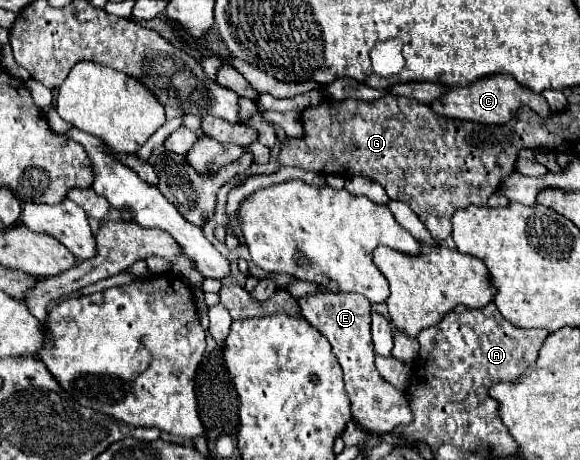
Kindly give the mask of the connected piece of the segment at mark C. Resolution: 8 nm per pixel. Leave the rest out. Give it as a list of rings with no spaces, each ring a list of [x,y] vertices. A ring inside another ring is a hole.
[[[491,75],[485,79],[479,79],[471,85],[465,87],[453,87],[449,89],[447,97],[441,97],[439,101],[431,103],[431,107],[445,117],[451,119],[463,119],[463,121],[475,121],[475,123],[485,123],[485,125],[503,125],[509,121],[511,115],[519,111],[521,105],[531,107],[539,117],[549,117],[551,109],[543,95],[537,95],[529,89],[523,89],[511,75]]]

